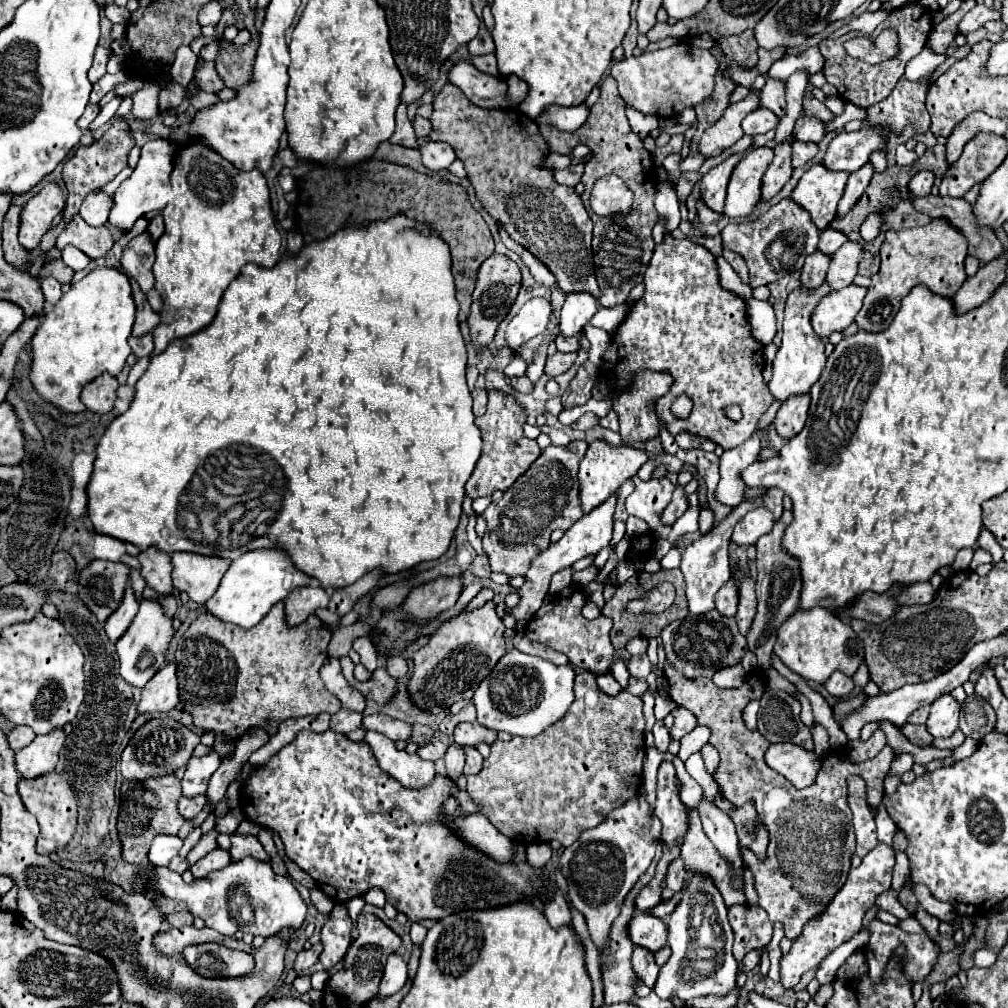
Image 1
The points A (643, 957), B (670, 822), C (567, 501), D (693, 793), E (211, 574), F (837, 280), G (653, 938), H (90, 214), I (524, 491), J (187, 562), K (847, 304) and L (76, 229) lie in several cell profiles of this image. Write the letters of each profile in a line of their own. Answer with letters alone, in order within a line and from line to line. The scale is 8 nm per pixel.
A
B
C I
D
E J
F
G
H
K
L

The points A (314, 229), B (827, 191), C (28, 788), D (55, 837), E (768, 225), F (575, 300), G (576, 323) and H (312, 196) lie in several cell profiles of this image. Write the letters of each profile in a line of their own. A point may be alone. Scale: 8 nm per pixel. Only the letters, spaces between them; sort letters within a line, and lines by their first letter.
A H
B
C D
E
F G

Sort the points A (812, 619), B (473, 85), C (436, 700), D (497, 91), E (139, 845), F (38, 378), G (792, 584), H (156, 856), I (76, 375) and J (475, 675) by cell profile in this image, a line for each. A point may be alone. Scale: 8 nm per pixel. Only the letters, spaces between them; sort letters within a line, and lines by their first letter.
A
B D
C J
E
F I
G
H

